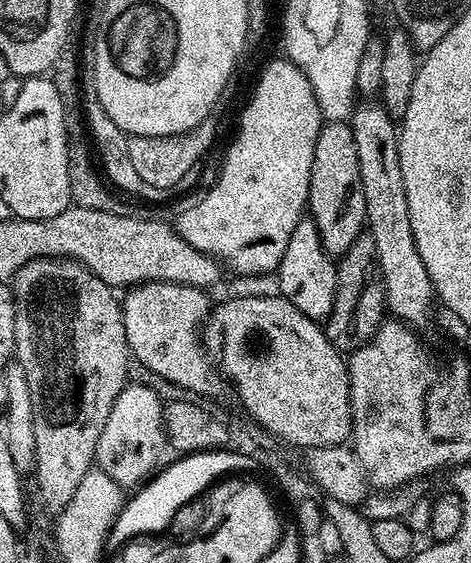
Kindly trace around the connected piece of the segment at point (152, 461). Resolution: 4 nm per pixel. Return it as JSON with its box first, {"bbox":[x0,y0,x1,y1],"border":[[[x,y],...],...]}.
{"bbox":[95,384,167,488],"border":[[[128,384],[117,396],[113,412],[109,412],[109,420],[105,420],[105,428],[101,428],[95,462],[118,486],[135,488],[160,465],[159,457],[163,454],[163,446],[165,450],[167,445],[165,402],[158,389]]]}

